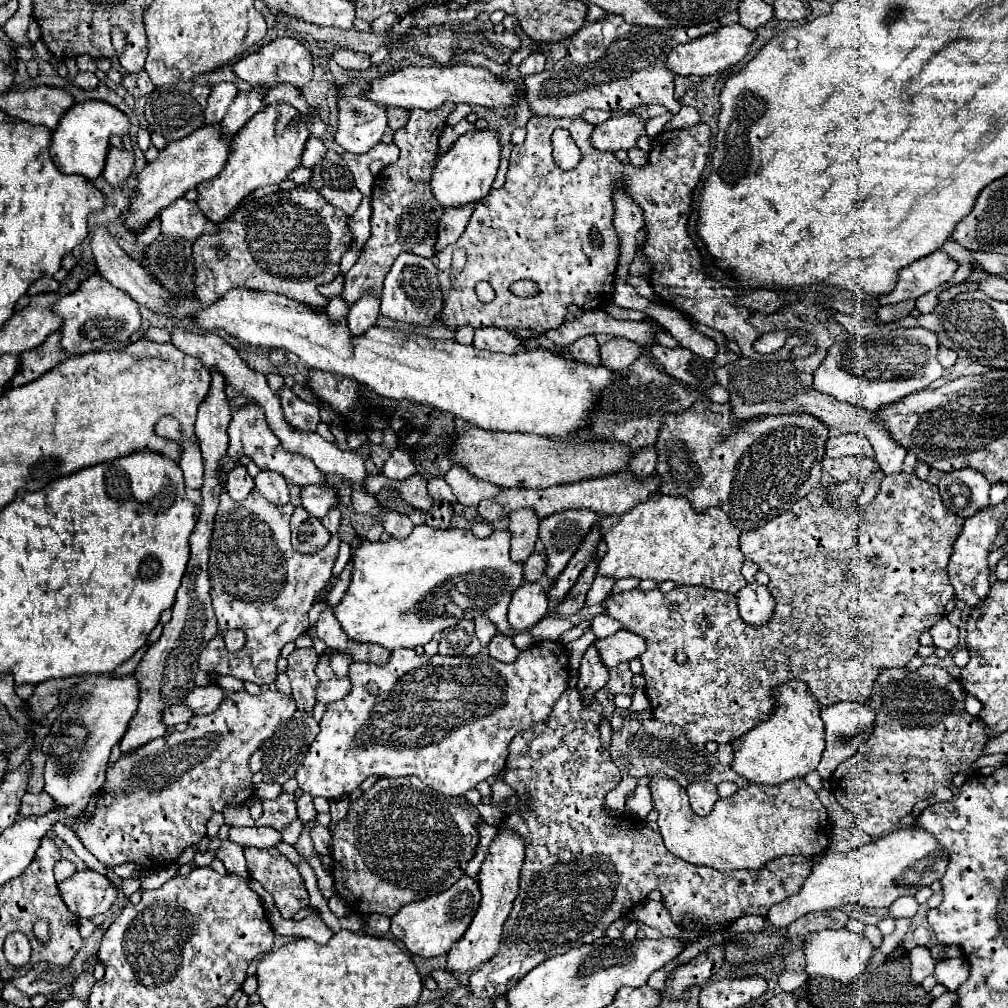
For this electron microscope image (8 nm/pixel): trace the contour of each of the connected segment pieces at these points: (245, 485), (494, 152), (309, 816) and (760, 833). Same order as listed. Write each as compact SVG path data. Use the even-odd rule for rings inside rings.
M235 465L227 473L225 489L233 501L243 501L253 491L253 477L247 473L243 465Z
M475 129L461 135L447 153L439 155L437 165L433 169L433 177L429 181L433 197L439 201L439 205L463 207L487 197L499 169L499 153L501 153L499 139L489 129L483 129L483 131Z
M303 793L303 795L297 799L297 817L299 817L299 821L301 821L303 825L307 825L307 823L311 823L311 821L315 819L315 815L317 815L317 811L315 811L315 807L313 807L313 803L311 803L311 795Z
M665 773L651 775L649 789L653 807L659 813L657 825L663 843L687 863L711 865L719 871L761 869L775 857L815 857L829 845L827 809L803 779L771 789L751 783L743 785L729 799L719 799L713 813L707 817L695 817L685 789Z

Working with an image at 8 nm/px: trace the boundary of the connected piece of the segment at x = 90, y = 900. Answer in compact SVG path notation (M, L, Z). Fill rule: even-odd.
M93 869L77 871L73 877L59 883L59 891L71 913L81 919L109 911L119 893L109 877Z

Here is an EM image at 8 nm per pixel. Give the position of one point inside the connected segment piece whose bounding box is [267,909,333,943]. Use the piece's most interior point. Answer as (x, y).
(312, 927)

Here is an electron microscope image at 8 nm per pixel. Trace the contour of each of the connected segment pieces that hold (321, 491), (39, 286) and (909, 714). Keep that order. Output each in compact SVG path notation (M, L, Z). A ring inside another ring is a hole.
M307 485L301 487L301 505L307 513L321 519L333 505L337 505L337 495L331 487Z
M41 277L29 287L29 295L41 295L41 293L53 293L59 289L59 281L53 277Z
M923 665L917 671L909 671L907 667L881 669L879 677L875 679L873 693L865 703L875 711L875 729L863 747L835 769L829 781L835 799L853 813L855 827L863 829L875 839L899 829L899 819L909 815L915 803L931 799L941 787L951 787L953 777L967 771L985 753L985 745L991 739L991 729L983 723L983 719L969 715L963 701L965 697L961 693L961 683L945 669L931 665Z

